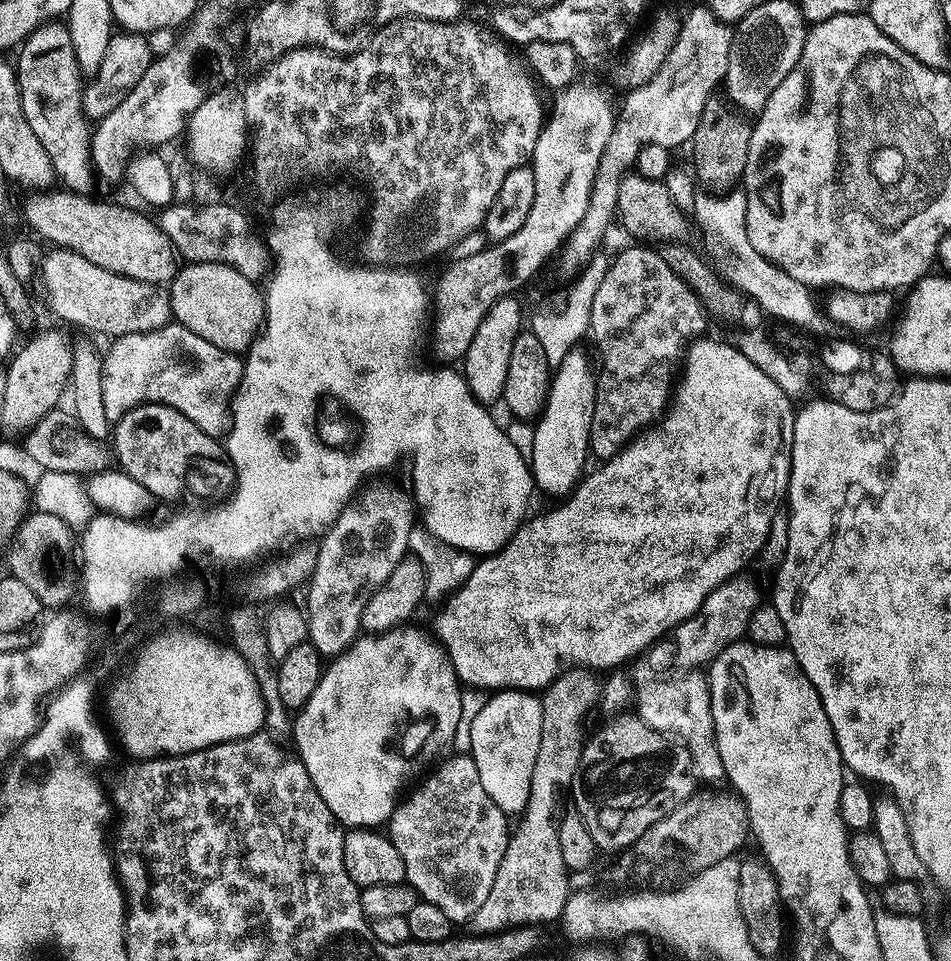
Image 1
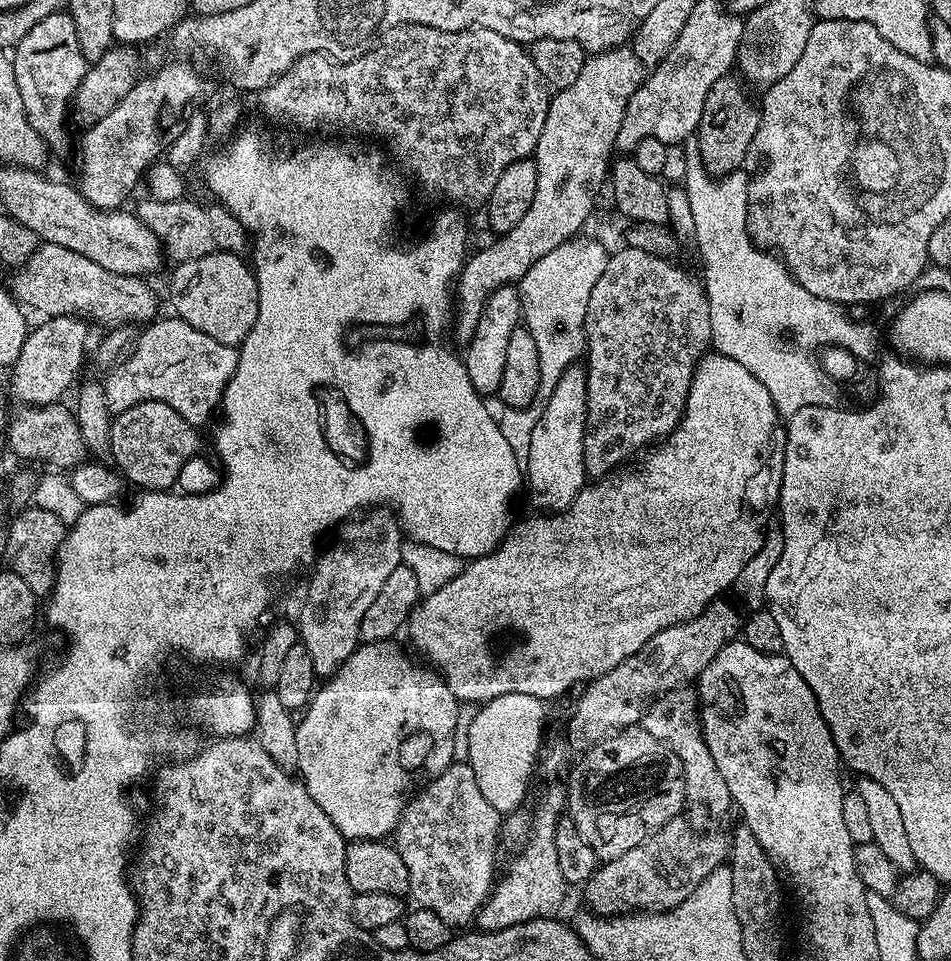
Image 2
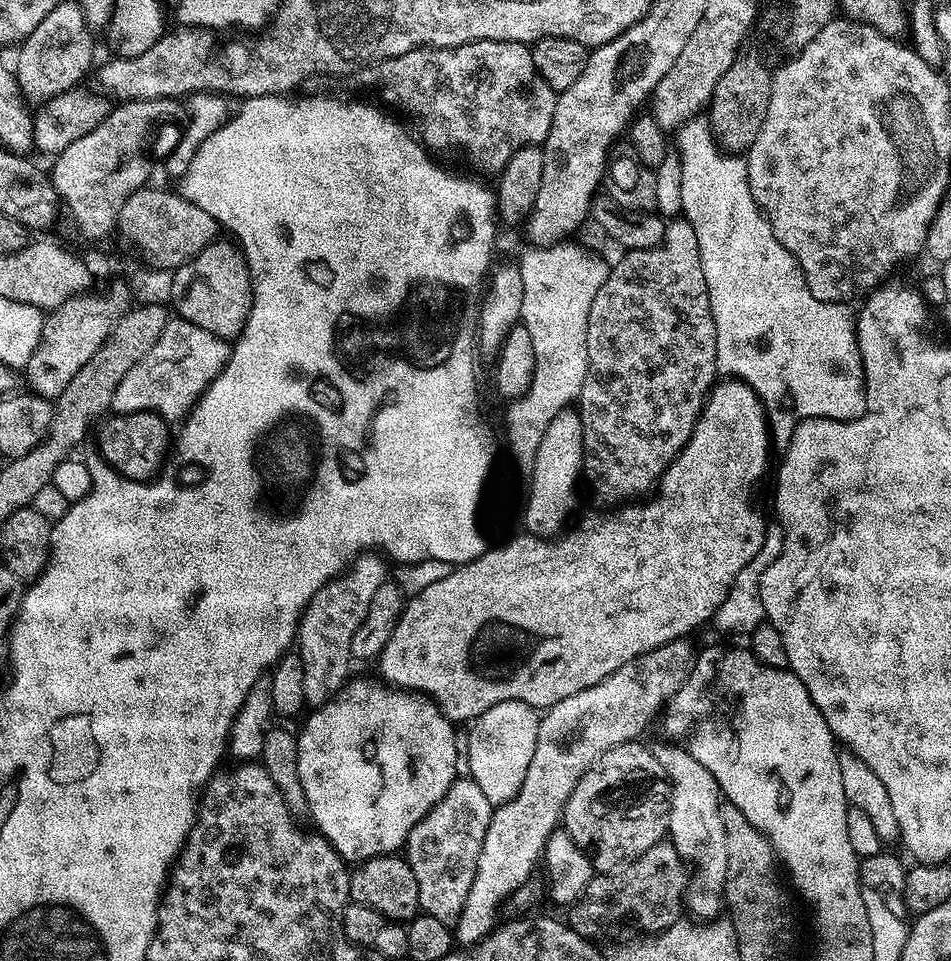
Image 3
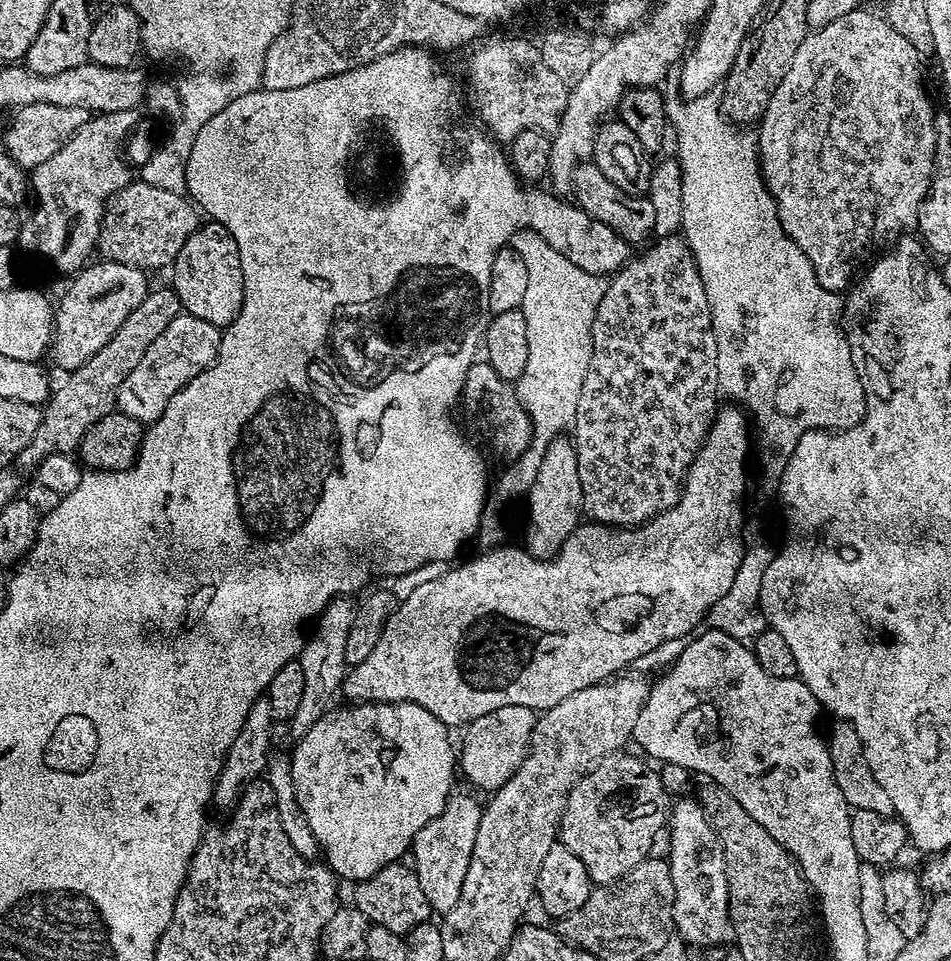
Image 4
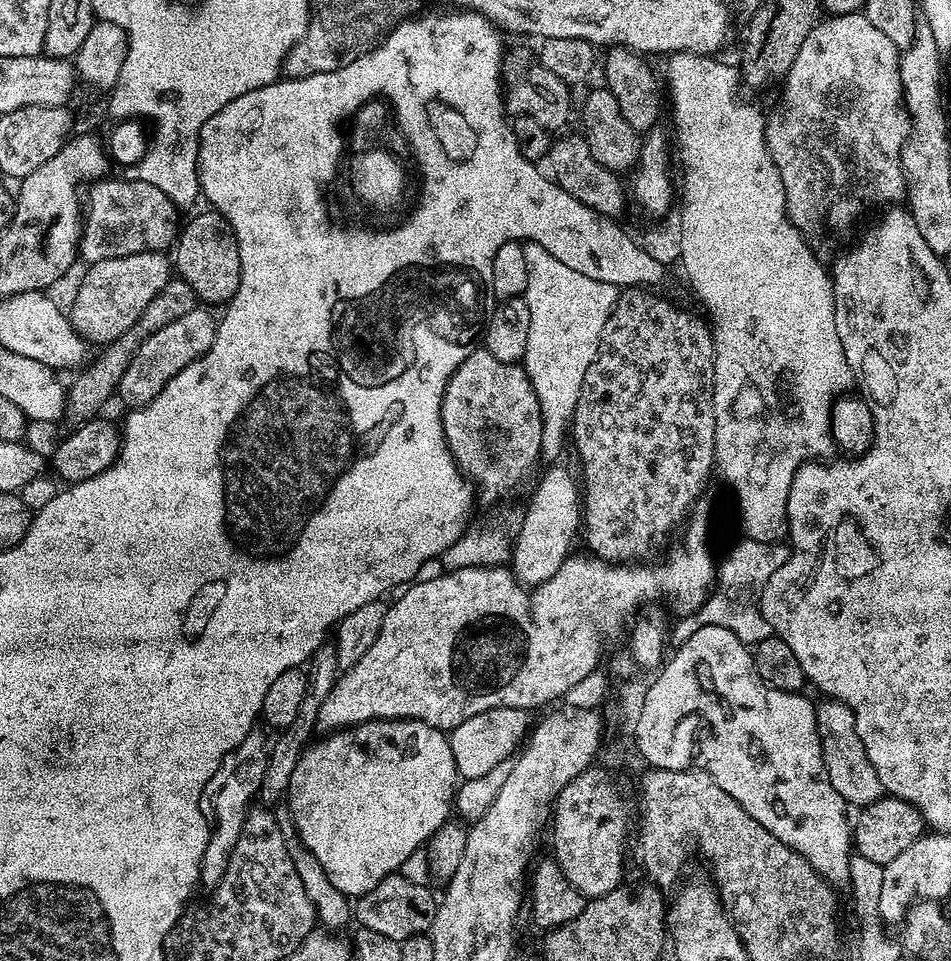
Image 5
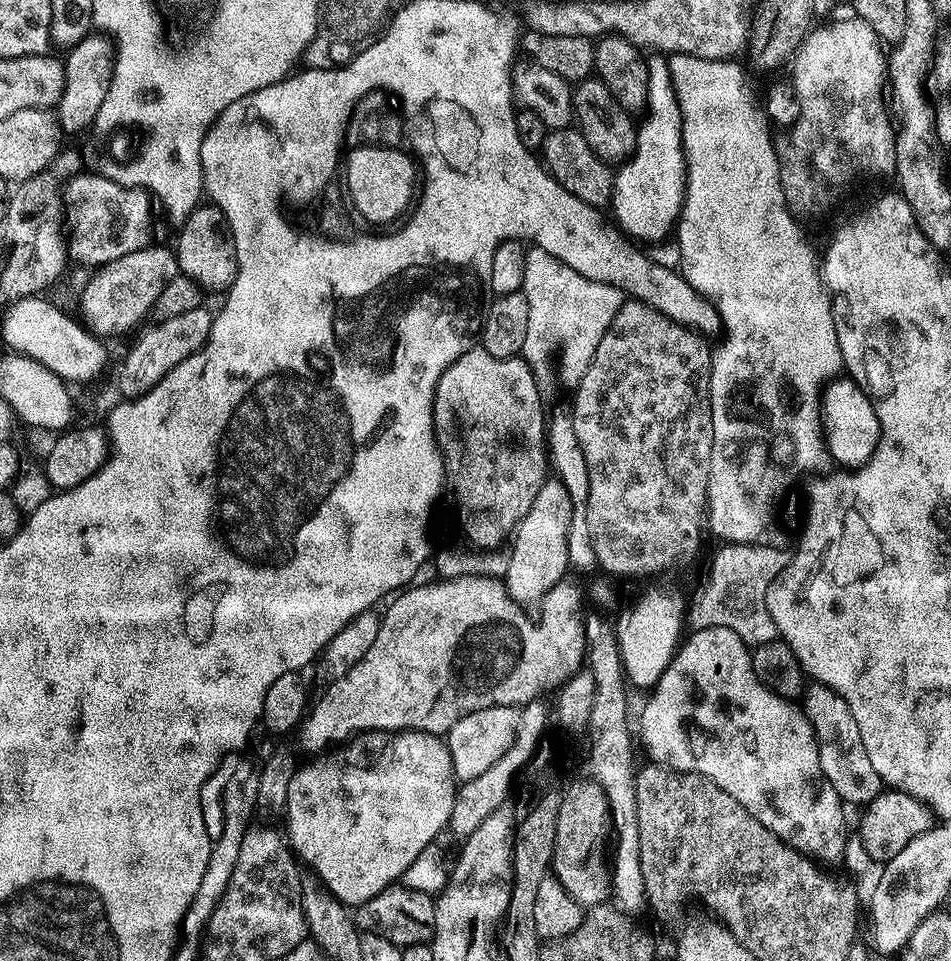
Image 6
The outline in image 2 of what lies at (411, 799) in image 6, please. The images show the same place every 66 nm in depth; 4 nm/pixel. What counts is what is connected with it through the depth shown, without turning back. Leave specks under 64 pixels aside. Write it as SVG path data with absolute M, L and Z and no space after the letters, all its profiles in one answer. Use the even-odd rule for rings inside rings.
M396 642L361 643L339 670L315 689L308 707L303 709L304 717L299 717L299 779L304 781L310 798L338 826L345 841L384 840L400 821L406 797L454 762L454 730L461 705L444 677L431 667L423 667L411 664Z

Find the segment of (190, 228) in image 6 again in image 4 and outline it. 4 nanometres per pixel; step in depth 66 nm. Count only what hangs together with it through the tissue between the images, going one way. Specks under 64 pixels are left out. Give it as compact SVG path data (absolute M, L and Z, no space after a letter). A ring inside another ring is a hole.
M215 222L201 223L196 232L186 240L186 246L178 254L178 258L170 266L172 272L172 287L180 299L180 307L185 313L194 318L202 318L202 322L210 322L215 328L225 329L238 318L244 305L244 275L242 274L242 258L238 250L238 242L230 234L224 224Z

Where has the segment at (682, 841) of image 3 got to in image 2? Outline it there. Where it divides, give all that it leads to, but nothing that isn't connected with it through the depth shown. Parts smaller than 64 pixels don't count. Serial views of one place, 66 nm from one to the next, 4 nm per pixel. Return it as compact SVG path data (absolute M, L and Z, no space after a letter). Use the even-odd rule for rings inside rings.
M681 686L672 691L663 693L647 705L642 717L642 727L675 759L680 761L684 769L684 799L700 812L724 812L732 804L732 795L728 793L726 782L714 766L714 758L704 741L704 732L700 728L700 713L698 711L698 696L691 687Z

